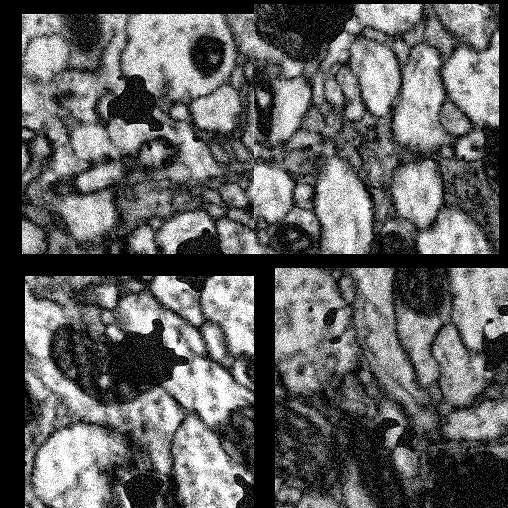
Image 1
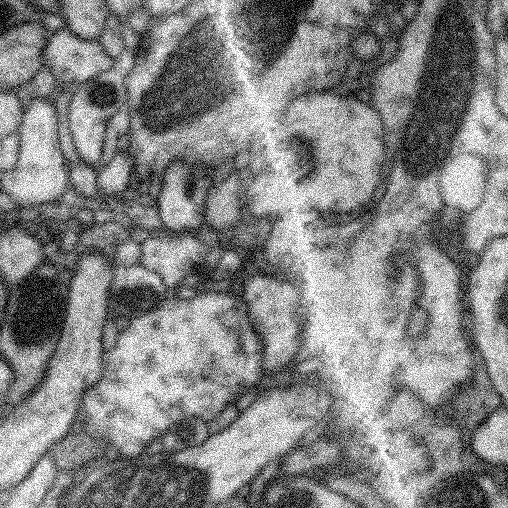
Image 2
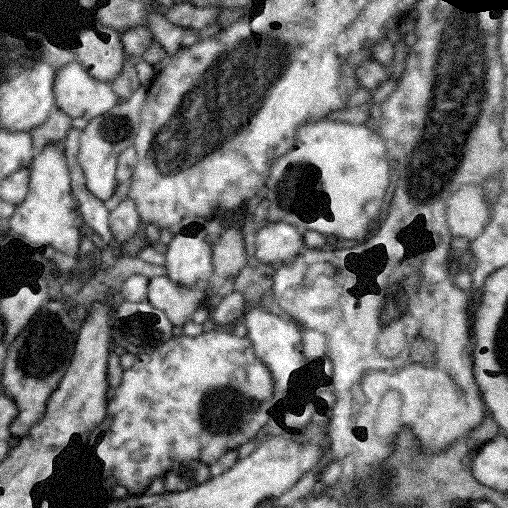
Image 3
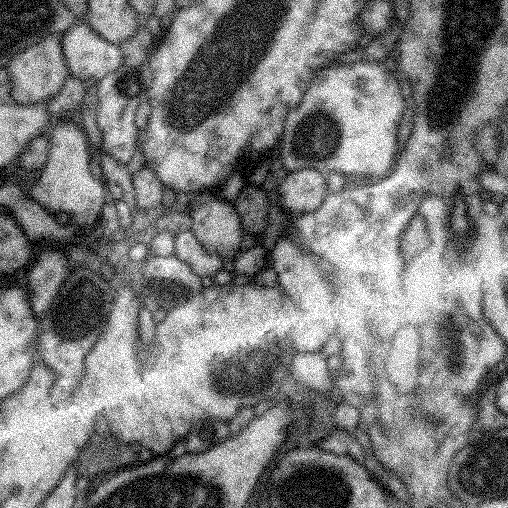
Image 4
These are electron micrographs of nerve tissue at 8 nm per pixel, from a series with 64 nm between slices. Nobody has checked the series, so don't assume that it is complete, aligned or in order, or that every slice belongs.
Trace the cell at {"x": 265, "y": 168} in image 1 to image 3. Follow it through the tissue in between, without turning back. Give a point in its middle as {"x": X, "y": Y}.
{"x": 180, "y": 304}

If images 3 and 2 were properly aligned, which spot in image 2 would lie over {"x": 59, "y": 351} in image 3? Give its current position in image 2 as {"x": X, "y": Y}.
{"x": 52, "y": 317}

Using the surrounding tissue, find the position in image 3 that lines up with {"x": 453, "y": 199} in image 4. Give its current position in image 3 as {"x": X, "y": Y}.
{"x": 427, "y": 271}

